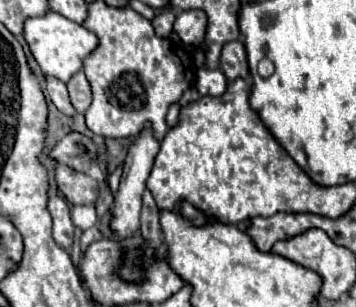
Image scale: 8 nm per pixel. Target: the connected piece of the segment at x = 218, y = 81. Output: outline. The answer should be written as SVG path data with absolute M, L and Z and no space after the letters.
M199 69L195 87L201 97L205 95L219 97L227 89L227 77L221 73L221 69Z

